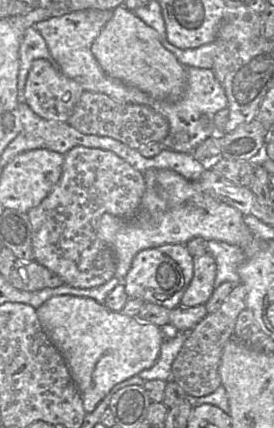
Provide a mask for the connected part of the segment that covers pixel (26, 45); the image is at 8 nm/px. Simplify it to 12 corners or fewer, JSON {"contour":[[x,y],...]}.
{"contour":[[34,27],[24,31],[19,48],[18,103],[32,62],[46,59],[55,69],[44,38]]}

